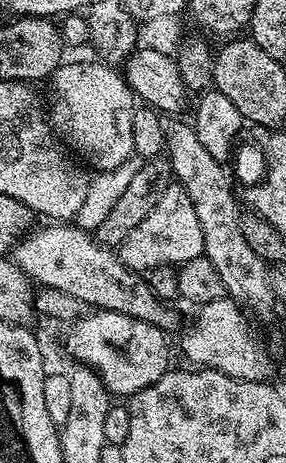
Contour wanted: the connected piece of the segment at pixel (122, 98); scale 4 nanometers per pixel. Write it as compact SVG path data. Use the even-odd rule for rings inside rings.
M66 61L51 73L48 80L48 122L55 136L87 168L94 167L93 170L99 172L116 169L116 165L124 165L124 161L134 155L132 113L136 106L136 96L126 84L125 78L119 72L118 75L114 72L117 70L113 66L101 61L93 62Z

